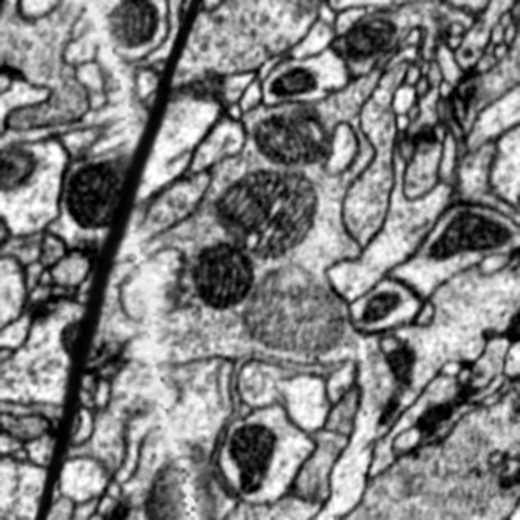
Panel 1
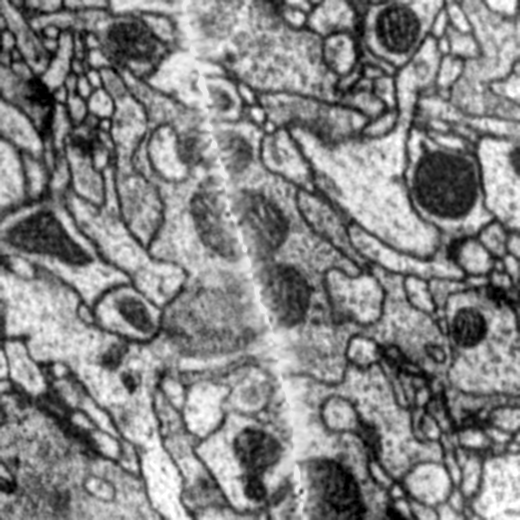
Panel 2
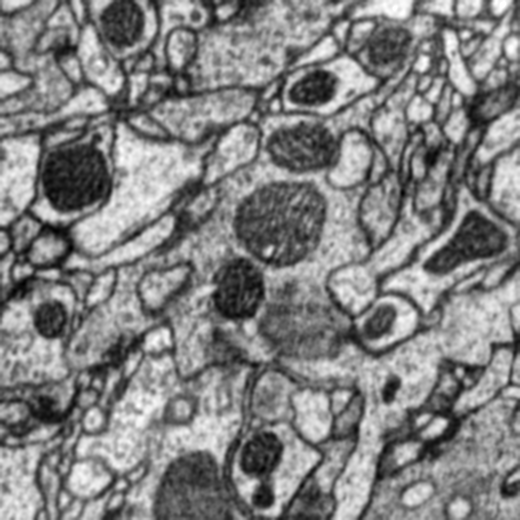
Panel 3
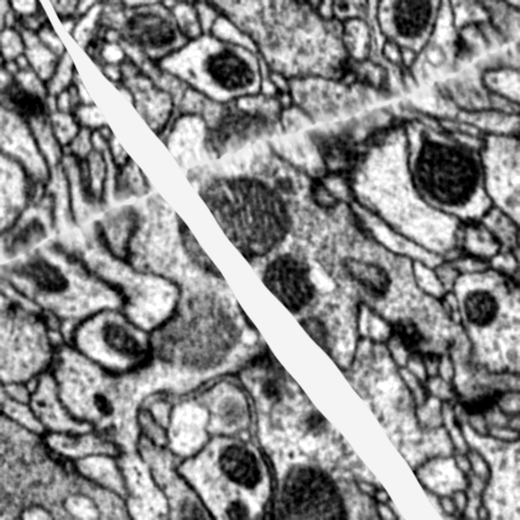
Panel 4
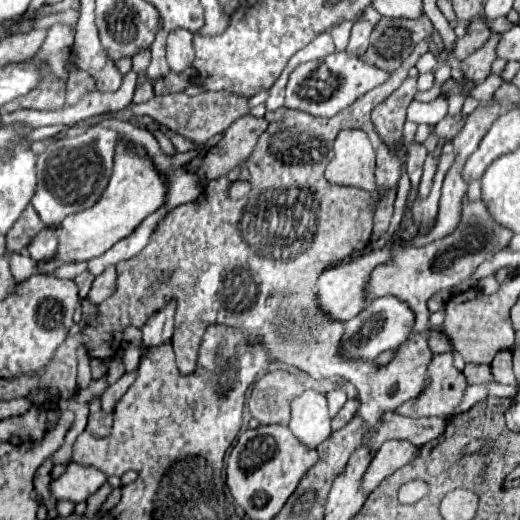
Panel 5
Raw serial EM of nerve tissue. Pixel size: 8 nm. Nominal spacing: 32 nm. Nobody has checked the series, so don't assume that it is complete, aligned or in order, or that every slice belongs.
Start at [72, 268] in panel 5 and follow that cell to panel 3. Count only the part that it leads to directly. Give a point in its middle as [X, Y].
[52, 274]

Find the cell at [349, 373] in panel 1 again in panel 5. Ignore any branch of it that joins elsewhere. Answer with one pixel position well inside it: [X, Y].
[337, 399]

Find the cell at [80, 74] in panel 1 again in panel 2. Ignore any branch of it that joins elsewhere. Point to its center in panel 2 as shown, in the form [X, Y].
[452, 66]

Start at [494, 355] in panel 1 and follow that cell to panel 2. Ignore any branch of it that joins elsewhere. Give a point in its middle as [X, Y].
[26, 373]

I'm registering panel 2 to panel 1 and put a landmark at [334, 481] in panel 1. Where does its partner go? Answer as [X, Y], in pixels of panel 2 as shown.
[175, 485]

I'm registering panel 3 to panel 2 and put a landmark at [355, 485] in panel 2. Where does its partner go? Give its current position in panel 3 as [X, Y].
[165, 479]

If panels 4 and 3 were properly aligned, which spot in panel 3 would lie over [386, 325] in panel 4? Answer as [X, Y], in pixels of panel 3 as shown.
[145, 334]

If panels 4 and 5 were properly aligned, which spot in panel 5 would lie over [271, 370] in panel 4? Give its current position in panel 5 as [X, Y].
[227, 357]

